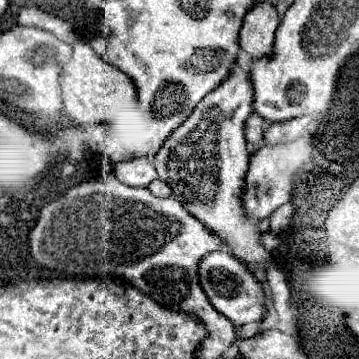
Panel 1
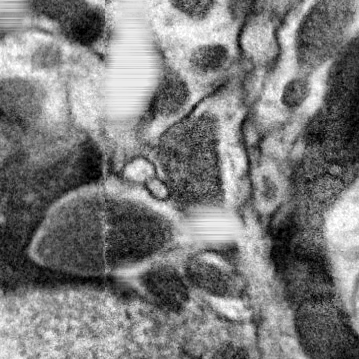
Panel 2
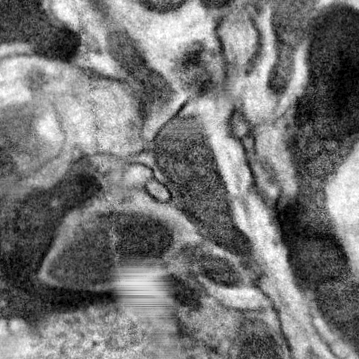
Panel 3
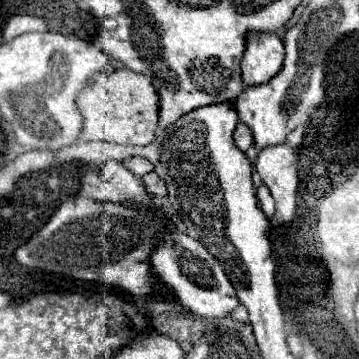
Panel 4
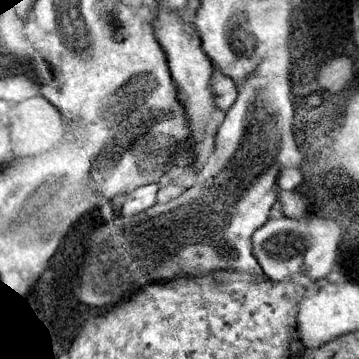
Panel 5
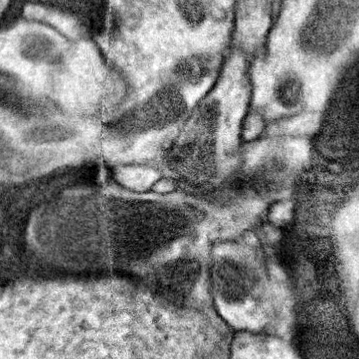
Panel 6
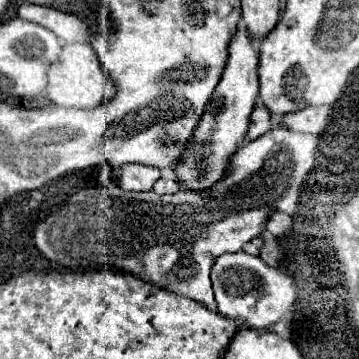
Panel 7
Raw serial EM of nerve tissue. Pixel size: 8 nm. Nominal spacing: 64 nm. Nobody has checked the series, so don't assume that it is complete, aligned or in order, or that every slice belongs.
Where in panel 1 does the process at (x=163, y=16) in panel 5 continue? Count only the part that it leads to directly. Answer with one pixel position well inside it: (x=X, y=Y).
(x=206, y=161)

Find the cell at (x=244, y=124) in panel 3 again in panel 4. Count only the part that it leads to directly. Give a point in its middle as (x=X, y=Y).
(x=243, y=138)

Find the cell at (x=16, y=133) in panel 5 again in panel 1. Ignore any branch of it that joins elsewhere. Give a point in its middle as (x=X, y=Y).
(x=92, y=92)

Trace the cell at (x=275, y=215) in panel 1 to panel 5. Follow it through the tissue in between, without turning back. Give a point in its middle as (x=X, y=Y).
(x=289, y=179)

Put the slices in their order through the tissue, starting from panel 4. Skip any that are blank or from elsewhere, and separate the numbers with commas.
4, 3, 2, 1, 6, 7, 5

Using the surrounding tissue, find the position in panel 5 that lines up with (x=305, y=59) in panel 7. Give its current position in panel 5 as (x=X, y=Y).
(x=243, y=19)

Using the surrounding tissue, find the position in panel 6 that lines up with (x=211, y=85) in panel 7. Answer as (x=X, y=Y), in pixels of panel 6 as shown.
(x=205, y=89)

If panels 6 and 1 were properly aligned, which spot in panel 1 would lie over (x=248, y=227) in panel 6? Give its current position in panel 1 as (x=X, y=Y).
(x=247, y=239)

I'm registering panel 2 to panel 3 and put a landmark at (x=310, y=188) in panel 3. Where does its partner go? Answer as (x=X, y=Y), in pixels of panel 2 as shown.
(x=307, y=208)

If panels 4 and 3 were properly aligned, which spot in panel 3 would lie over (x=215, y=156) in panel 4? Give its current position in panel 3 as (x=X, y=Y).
(x=211, y=151)

